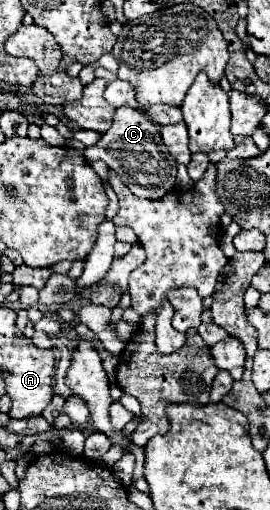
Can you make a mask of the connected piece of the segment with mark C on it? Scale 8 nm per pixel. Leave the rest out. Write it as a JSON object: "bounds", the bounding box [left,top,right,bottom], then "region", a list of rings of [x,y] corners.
{"bounds":[85,105,177,199],"region":[[[123,105],[117,109],[113,117],[111,129],[93,145],[85,149],[85,157],[89,161],[103,159],[119,177],[125,179],[125,185],[143,199],[159,199],[169,189],[175,187],[177,177],[177,163],[173,161],[171,153],[167,151],[159,127],[145,115],[141,109]]]}

